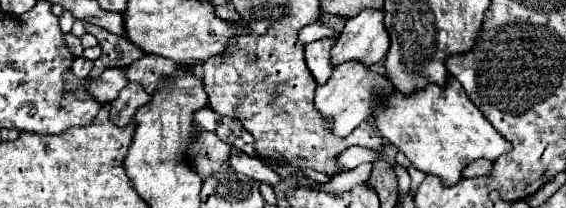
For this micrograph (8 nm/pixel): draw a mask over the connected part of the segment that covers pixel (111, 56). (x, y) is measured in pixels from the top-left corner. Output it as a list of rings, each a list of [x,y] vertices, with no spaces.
[[[86,23],[86,27],[88,27],[88,33],[92,33],[97,38],[99,46],[102,47],[102,55],[94,61],[90,79],[100,75],[108,67],[128,67],[132,61],[144,57],[144,51],[132,47],[132,43],[128,43],[122,35],[112,35],[90,23]]]

